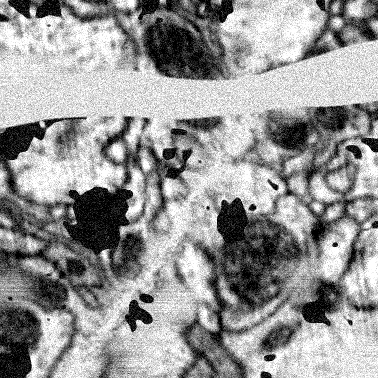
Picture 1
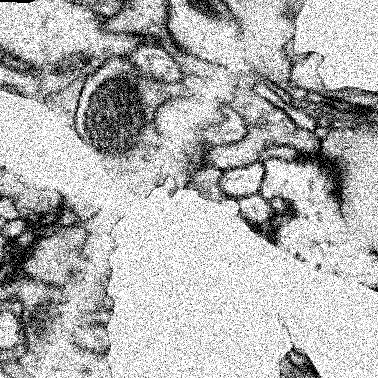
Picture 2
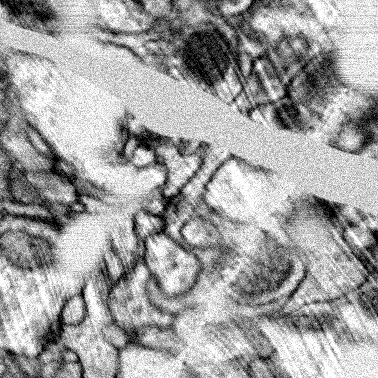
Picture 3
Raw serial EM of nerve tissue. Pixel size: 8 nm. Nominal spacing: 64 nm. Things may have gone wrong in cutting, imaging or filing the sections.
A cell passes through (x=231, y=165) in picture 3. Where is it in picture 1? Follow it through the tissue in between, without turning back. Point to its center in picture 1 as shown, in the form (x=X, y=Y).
(x=246, y=188)

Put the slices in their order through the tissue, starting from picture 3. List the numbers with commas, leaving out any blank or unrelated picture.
3, 2, 1

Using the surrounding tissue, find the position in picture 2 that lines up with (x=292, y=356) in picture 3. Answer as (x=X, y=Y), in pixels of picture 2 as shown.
(x=71, y=29)

